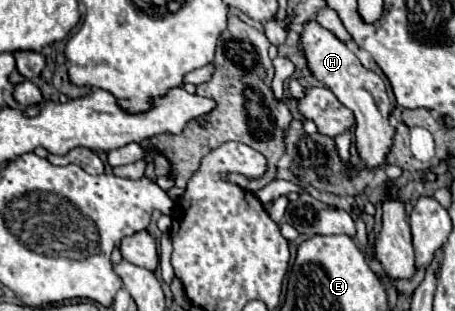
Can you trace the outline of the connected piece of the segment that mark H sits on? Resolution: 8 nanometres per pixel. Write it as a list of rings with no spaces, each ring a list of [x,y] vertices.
[[[308,20],[304,24],[302,32],[302,56],[306,58],[306,64],[316,80],[320,80],[324,86],[328,86],[336,98],[354,112],[356,116],[356,146],[360,152],[360,158],[366,166],[376,168],[386,160],[386,154],[392,146],[394,128],[388,122],[388,116],[392,112],[390,98],[386,94],[386,86],[380,80],[378,74],[372,70],[366,70],[356,54],[340,42],[332,32],[322,28],[318,22]]]

